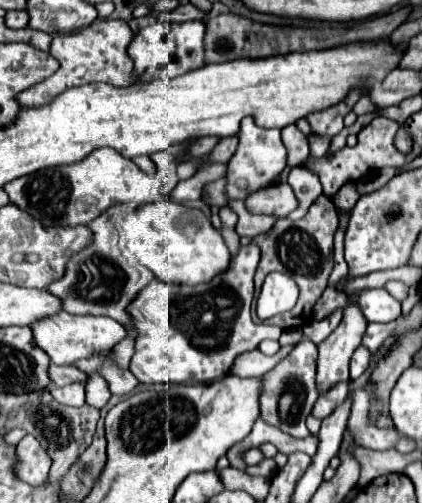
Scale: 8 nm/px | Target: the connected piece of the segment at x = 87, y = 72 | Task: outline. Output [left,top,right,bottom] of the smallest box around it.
[19,20,139,108]

